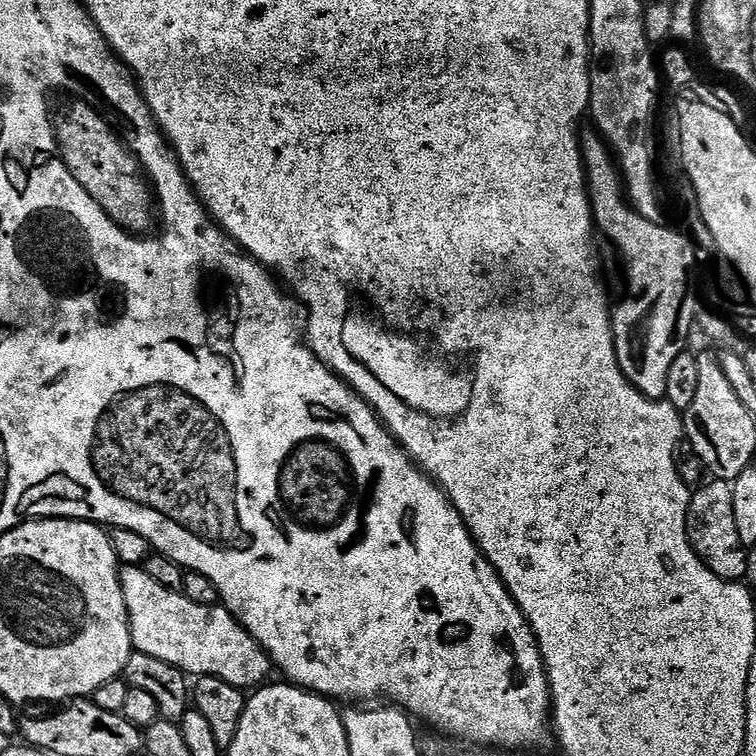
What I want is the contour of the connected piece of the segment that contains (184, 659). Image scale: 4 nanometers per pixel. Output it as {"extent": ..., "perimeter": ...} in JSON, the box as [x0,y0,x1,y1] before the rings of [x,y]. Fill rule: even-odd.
{"extent":[120,566,274,690],"perimeter":[[[142,566],[121,567],[120,581],[122,594],[126,598],[132,646],[135,651],[150,654],[150,658],[162,658],[162,662],[170,662],[170,666],[181,668],[189,677],[222,678],[222,682],[230,682],[230,686],[241,690],[255,689],[271,677],[268,675],[274,672],[272,659],[262,650],[259,642],[220,604],[198,606],[198,602],[190,602],[190,598],[186,598],[183,592],[166,590],[166,586],[154,582],[154,578],[150,578],[150,574],[146,574]]]}

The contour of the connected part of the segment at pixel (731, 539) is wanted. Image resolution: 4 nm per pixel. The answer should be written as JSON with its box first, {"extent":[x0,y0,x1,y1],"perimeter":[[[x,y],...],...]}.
{"extent":[688,479,748,582],"perimeter":[[[709,479],[709,484],[704,484],[700,489],[691,493],[688,501],[688,541],[698,554],[698,558],[711,572],[718,574],[718,578],[733,582],[743,581],[746,577],[746,558],[748,553],[742,538],[738,538],[738,525],[734,522],[734,494],[729,481]]]}

